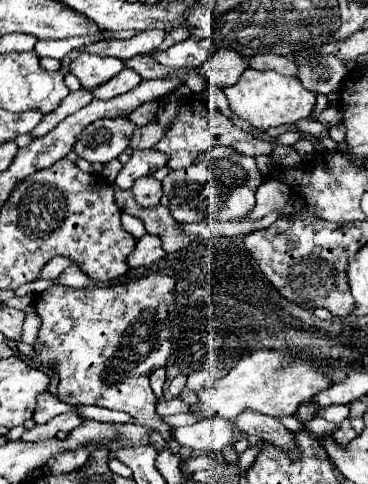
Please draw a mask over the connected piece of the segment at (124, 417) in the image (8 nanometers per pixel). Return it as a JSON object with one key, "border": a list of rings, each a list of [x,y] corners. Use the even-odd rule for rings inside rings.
{"border":[[[96,405],[79,406],[79,413],[84,420],[100,420],[100,422],[132,422],[132,416],[120,410],[106,410]]]}

